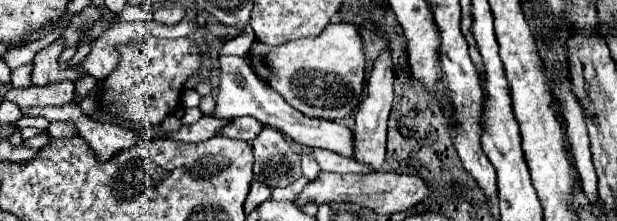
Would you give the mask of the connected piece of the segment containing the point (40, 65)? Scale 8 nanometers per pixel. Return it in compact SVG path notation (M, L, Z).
M60 39L58 43L54 41L52 45L44 47L36 57L34 57L34 75L32 75L32 85L46 85L54 81L78 81L82 75L78 69L62 69L58 65L58 57L64 51L64 41Z

